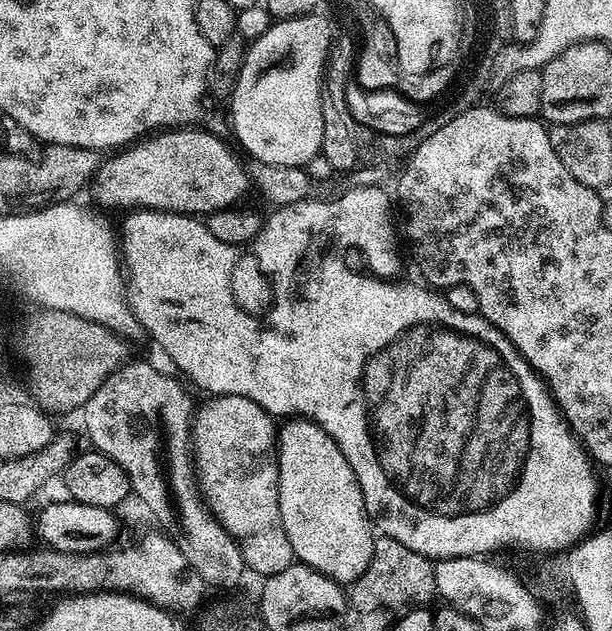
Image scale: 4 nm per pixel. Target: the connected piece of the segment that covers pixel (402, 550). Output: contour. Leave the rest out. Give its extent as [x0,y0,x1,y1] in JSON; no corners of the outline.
[350,535,436,612]

